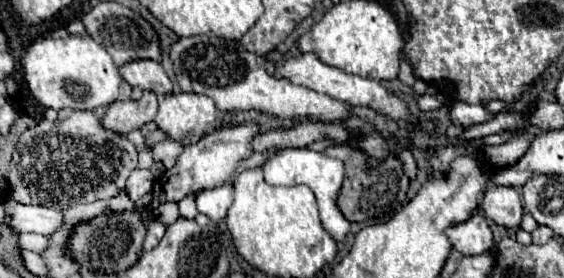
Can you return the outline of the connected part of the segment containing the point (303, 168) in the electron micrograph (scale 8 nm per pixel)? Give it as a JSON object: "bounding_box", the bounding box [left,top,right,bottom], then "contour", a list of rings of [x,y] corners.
{"bounding_box":[261,148,349,242],"contour":[[[283,148],[281,152],[269,156],[261,164],[261,168],[263,168],[265,182],[271,184],[271,186],[299,186],[299,184],[309,186],[313,190],[315,198],[317,198],[323,228],[337,242],[341,242],[347,236],[349,220],[341,214],[341,210],[337,206],[337,198],[339,198],[339,192],[341,192],[343,180],[345,180],[345,164],[341,160],[329,158],[323,152],[309,150],[309,148]]]}

